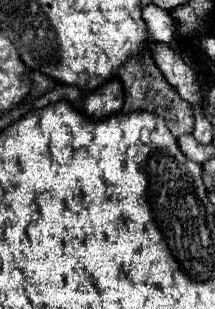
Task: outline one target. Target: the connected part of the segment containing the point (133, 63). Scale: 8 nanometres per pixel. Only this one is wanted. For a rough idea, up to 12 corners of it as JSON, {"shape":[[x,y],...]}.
{"shape":[[151,52],[119,68],[123,112],[149,110],[175,136],[193,134],[193,106],[155,66]]}

